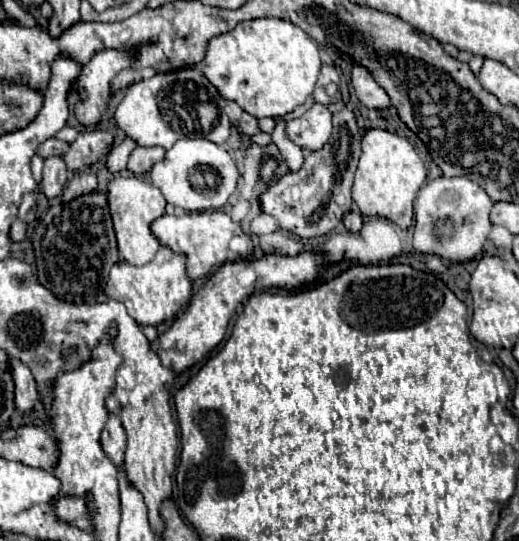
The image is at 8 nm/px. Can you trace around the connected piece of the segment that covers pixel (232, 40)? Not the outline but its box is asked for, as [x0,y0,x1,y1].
[196,19,320,119]

